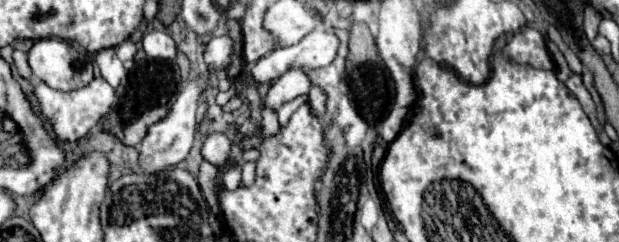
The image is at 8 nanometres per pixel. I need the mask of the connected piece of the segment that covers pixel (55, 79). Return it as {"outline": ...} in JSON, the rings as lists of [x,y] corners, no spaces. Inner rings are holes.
{"outline":[[[56,38],[34,42],[28,52],[28,62],[36,78],[62,92],[82,88],[94,78],[92,56]]]}

